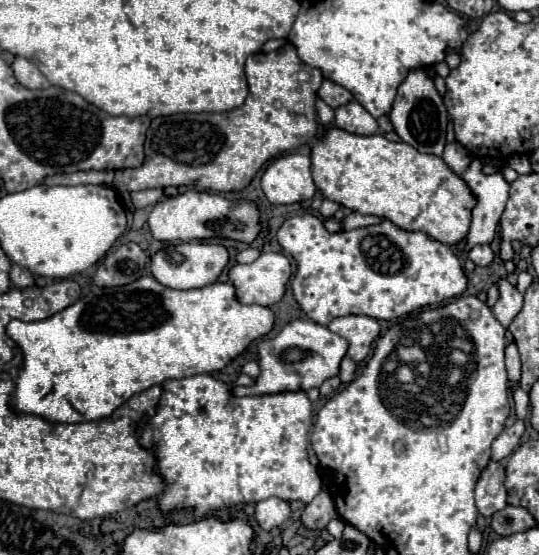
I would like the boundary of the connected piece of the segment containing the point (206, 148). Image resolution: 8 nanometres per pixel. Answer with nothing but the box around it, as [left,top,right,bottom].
[113,43,323,193]

